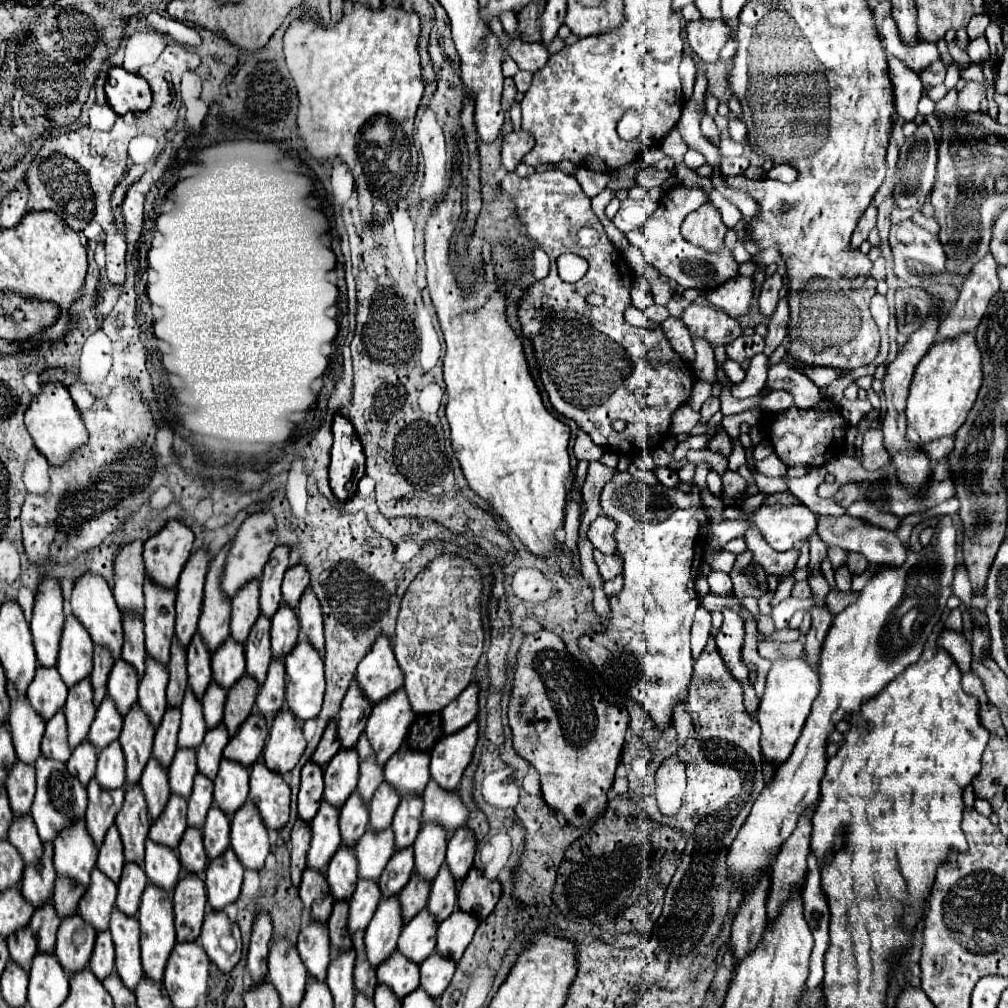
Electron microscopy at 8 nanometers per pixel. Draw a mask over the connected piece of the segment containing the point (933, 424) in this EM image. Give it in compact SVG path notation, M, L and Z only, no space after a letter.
M958 335L956 339L936 341L924 359L918 363L910 395L906 403L906 439L916 447L942 437L952 437L958 427L966 421L972 409L980 383L982 383L982 355L978 351L974 335Z

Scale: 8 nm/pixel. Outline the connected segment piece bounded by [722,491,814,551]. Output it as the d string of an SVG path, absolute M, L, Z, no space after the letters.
M790 491L764 493L762 503L752 513L746 513L742 519L722 521L722 533L726 533L728 539L736 539L736 537L744 535L748 525L756 525L768 545L776 551L788 551L794 545L806 541L810 537L810 533L814 533L814 513L800 499L796 499Z

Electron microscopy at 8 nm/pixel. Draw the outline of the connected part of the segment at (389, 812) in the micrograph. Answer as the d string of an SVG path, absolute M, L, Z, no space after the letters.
M384 781L370 801L370 827L376 831L390 827L398 803L398 791L394 791L394 787Z

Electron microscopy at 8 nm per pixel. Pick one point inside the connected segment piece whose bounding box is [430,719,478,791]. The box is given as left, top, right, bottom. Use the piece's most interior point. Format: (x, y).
(451, 755)

